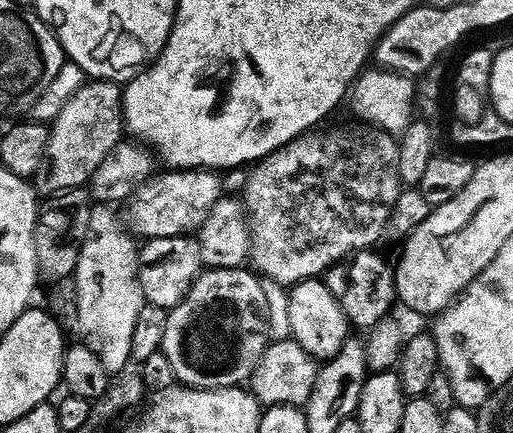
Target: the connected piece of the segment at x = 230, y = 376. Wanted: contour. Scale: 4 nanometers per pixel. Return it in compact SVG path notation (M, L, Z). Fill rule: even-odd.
M244 268L214 269L205 271L192 285L188 297L168 312L162 351L173 363L176 379L183 387L218 390L247 385L269 343L267 298L261 277Z

